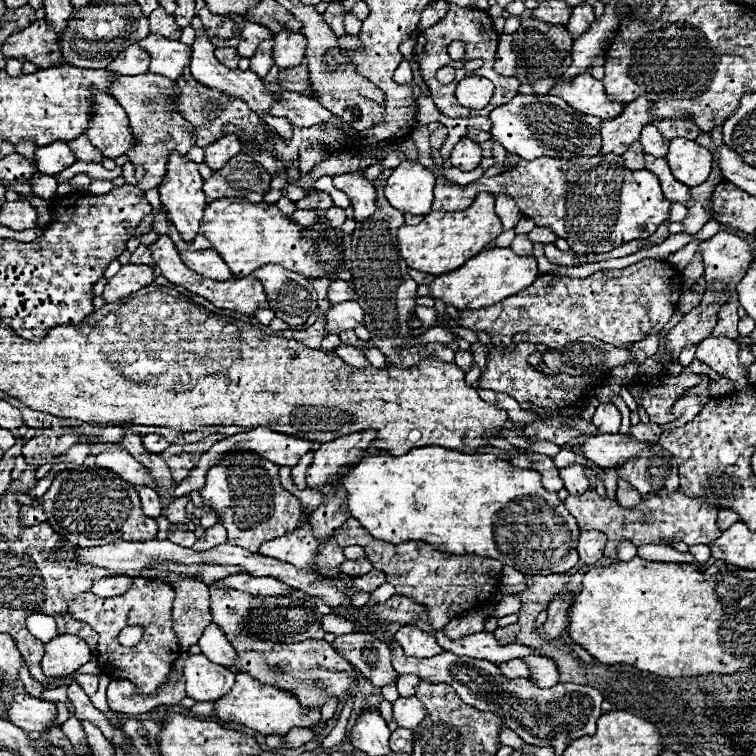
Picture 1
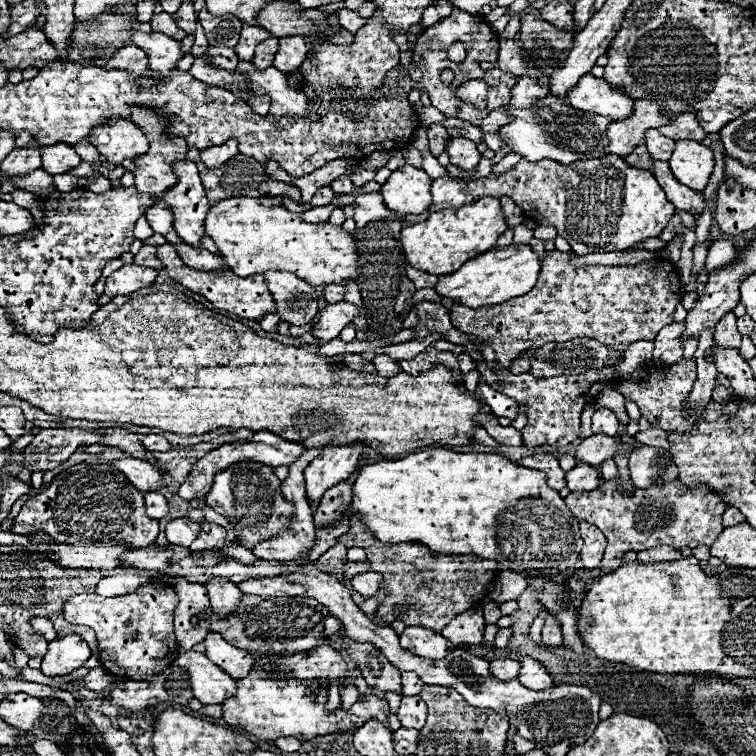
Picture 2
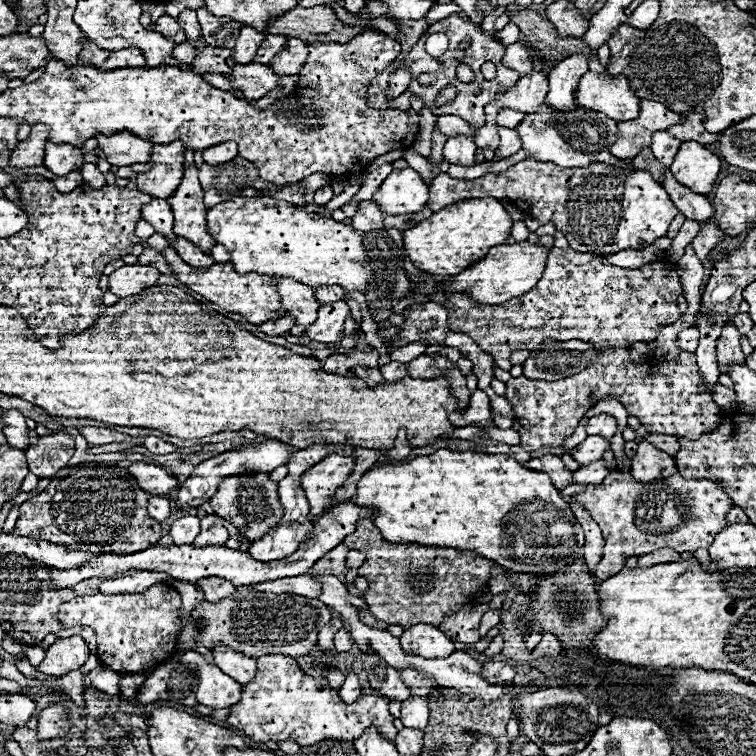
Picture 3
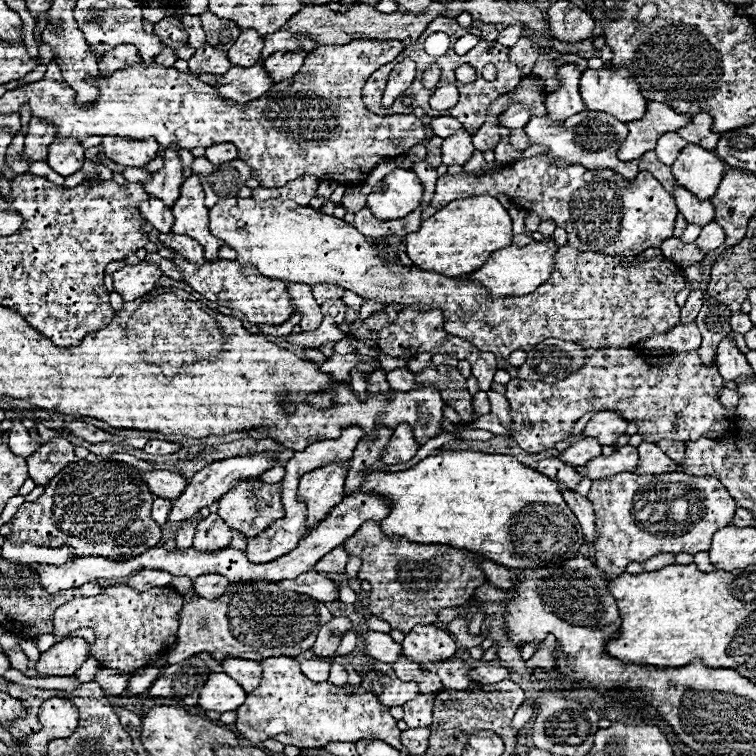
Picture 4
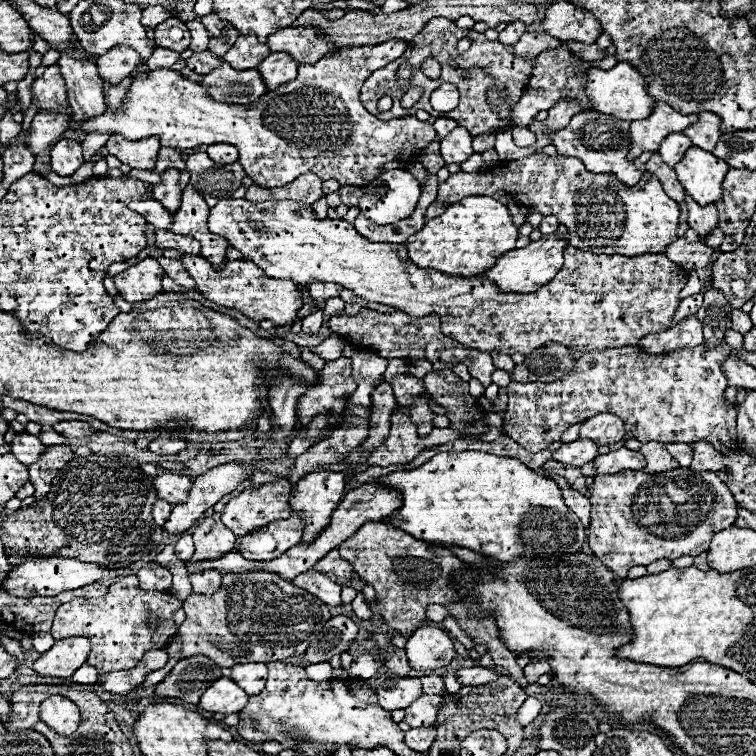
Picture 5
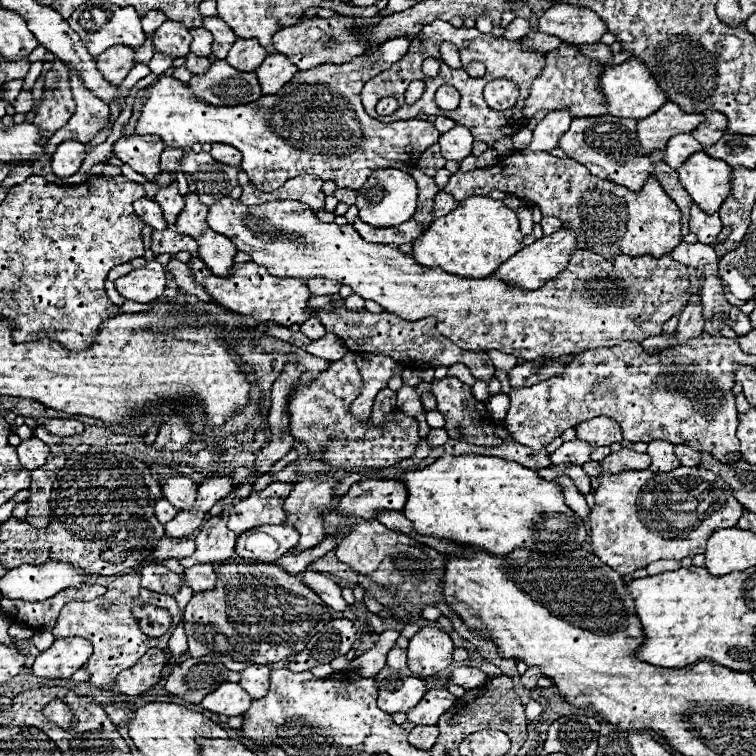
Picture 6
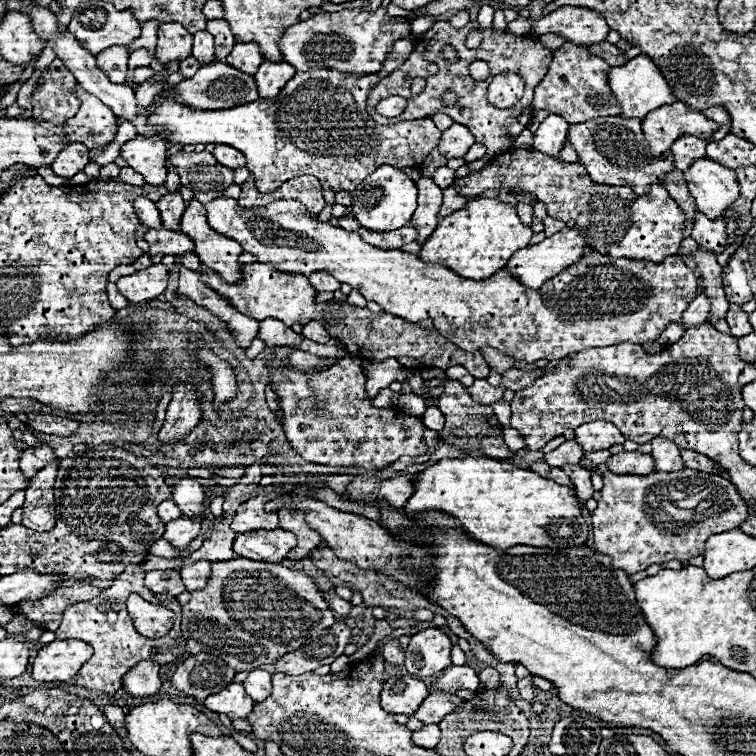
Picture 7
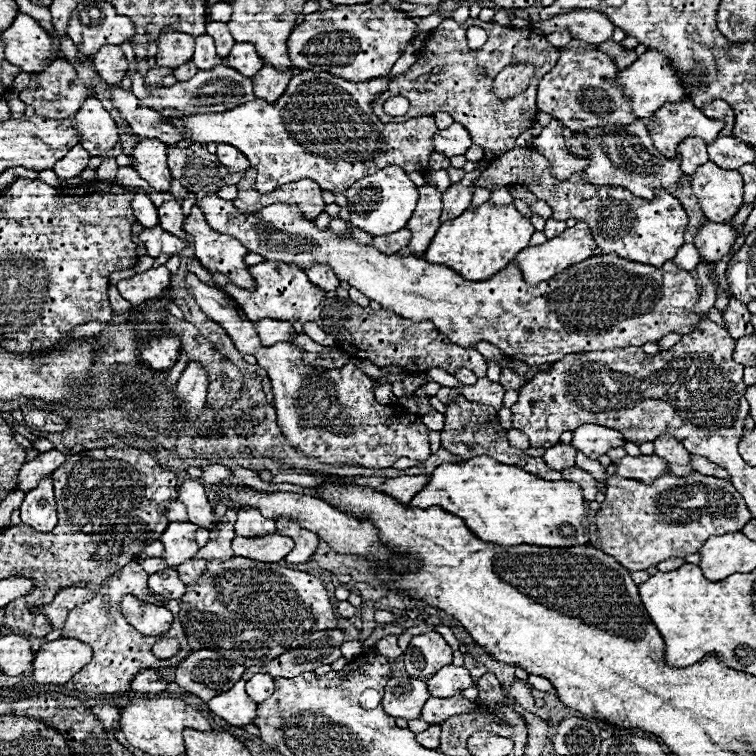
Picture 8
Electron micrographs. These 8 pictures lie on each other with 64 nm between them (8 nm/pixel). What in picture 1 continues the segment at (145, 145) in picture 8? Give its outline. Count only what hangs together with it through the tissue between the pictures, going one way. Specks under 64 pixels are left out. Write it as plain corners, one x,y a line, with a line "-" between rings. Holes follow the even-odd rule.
92,90
94,94
94,114
90,118
90,126
86,136
90,142
110,160
124,156
136,144
132,136
128,116
124,114
122,106
108,94

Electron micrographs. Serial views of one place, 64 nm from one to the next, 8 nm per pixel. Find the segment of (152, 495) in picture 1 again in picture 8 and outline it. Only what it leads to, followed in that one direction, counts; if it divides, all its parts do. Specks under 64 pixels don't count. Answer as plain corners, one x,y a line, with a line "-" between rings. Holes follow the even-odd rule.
172,502
166,508
166,516
170,522
188,522
188,510
182,502

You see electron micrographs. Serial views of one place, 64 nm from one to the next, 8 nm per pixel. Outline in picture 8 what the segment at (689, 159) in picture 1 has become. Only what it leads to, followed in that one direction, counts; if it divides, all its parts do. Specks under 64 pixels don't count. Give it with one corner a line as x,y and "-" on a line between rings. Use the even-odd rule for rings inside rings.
706,162
690,176
690,184
710,222
728,224
744,204
744,182
738,170
722,170

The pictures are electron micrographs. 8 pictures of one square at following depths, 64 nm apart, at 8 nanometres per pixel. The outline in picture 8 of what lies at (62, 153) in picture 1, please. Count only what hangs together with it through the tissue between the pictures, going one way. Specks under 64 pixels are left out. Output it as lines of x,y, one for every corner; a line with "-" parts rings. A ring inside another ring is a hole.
74,146
72,150
68,150
68,154
60,162
56,162
52,170
60,180
70,180
80,176
86,170
88,160
90,160
90,154
82,146

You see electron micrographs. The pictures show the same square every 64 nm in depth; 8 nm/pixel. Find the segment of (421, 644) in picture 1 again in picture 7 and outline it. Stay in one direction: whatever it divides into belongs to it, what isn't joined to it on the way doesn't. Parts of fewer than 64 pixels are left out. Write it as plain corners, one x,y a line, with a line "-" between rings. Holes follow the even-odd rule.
426,628
414,634
406,648
406,670
418,678
434,676
452,664
450,650
452,644
442,630

